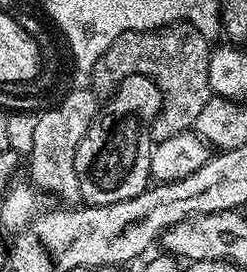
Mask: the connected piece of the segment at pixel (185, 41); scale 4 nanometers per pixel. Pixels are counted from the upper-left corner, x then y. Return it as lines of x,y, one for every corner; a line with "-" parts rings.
169,23
152,31
126,31
118,35
91,66
89,87
96,96
110,97
125,77
149,77
163,98
163,107
150,120
152,140
160,143
165,137
177,137
177,133
192,130
201,109
213,98
209,85
212,50
212,44
192,23

